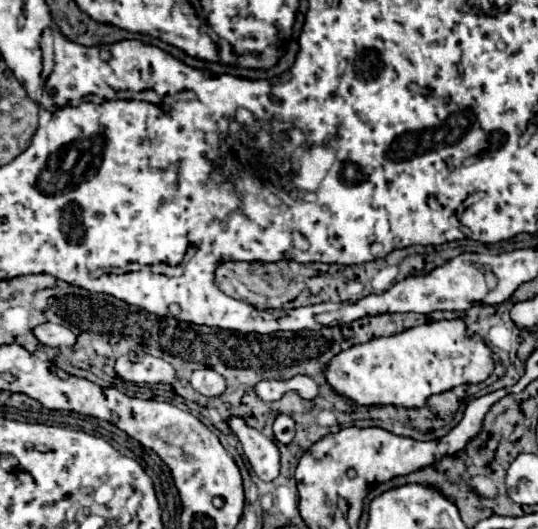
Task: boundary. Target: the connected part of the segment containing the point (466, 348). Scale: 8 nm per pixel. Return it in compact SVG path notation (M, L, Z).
M442 319L412 327L408 331L402 331L400 335L372 339L368 343L360 343L346 351L340 351L340 355L332 357L332 361L326 367L326 381L338 395L350 399L358 407L394 405L404 409L422 409L432 395L440 395L458 385L478 385L486 381L492 373L492 349L482 339L474 341L462 319Z

